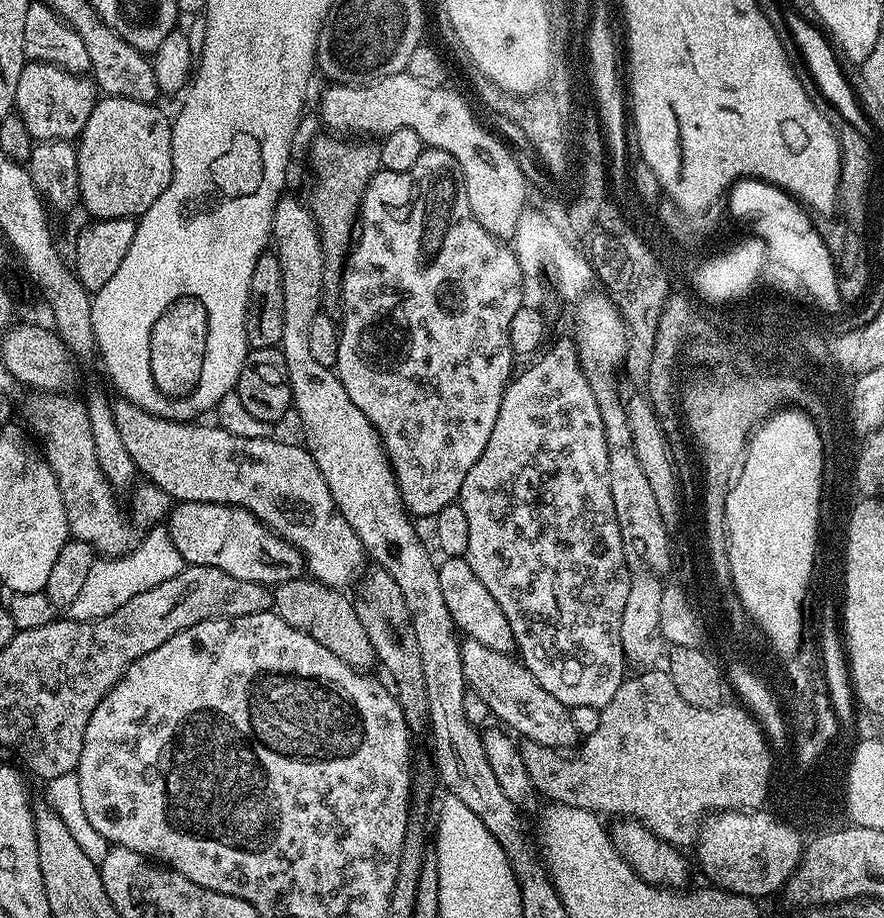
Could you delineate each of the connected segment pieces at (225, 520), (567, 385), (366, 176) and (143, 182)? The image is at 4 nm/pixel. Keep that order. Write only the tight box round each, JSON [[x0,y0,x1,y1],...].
[[166,503,305,586],[458,339,632,709],[308,134,381,294],[75,96,172,220]]

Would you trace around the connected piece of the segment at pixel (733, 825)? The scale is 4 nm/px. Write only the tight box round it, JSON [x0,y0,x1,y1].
[694,810,806,898]

